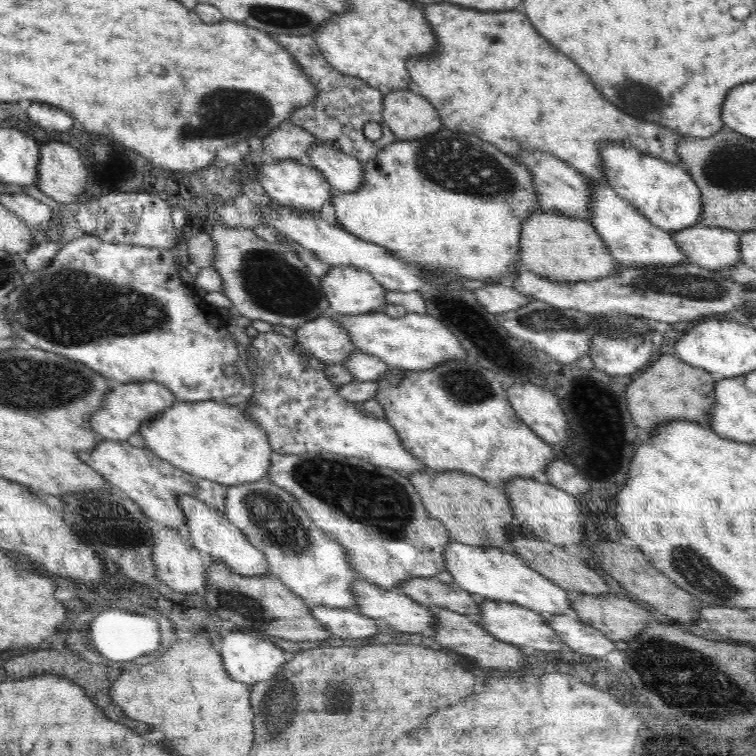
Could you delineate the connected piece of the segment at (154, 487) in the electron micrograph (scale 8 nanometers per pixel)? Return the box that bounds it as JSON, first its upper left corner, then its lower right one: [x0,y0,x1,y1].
[76,439,228,529]

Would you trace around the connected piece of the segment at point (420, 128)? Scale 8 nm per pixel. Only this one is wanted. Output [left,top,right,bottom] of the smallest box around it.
[381,89,442,141]

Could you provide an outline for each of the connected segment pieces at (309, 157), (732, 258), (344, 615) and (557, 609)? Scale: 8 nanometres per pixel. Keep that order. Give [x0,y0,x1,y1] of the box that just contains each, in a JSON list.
[[301,143,364,194],[670,224,740,271],[310,606,388,638],[444,542,572,616]]

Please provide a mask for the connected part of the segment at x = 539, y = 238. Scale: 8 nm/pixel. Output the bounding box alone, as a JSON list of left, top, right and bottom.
[520,211,618,282]

